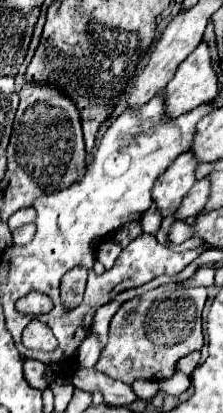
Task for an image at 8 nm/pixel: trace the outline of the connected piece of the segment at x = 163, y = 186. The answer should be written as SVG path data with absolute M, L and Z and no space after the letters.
M183 152L177 156L177 160L157 178L151 198L157 206L161 216L171 216L179 208L183 196L191 190L195 184L195 168L199 164L195 162L191 152Z

